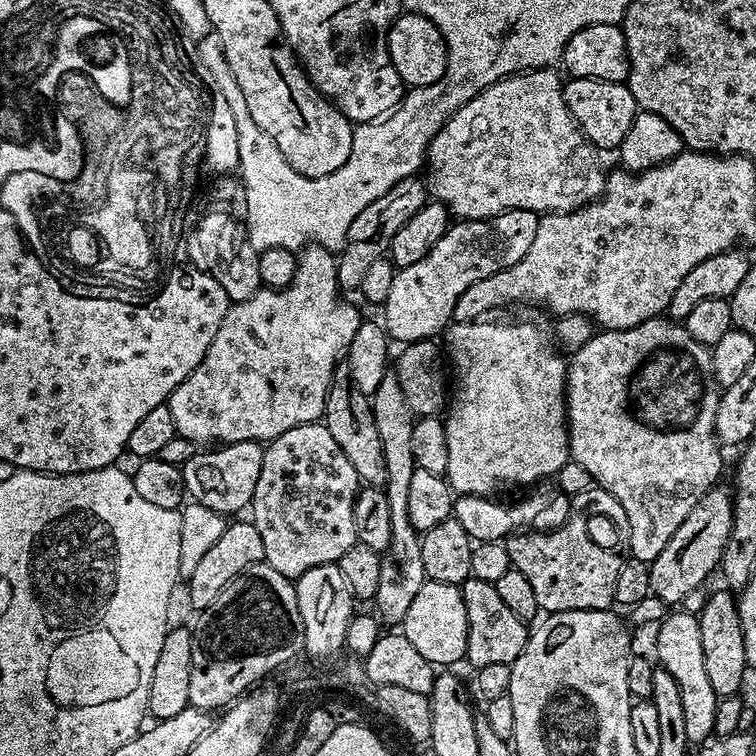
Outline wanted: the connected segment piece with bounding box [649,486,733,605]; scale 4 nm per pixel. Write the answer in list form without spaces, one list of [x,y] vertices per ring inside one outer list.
[[[713,487],[694,504],[661,553],[649,563],[651,593],[665,605],[676,604],[690,595],[719,567],[732,522],[731,491],[727,487]]]

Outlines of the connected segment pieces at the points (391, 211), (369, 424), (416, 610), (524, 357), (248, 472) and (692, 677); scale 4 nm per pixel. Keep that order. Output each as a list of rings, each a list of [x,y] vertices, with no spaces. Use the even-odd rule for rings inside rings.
[[[409,178],[390,186],[382,198],[374,198],[354,222],[350,222],[350,230],[346,230],[346,240],[343,248],[339,249],[338,261],[336,264],[336,277],[340,280],[345,289],[359,289],[362,278],[366,274],[366,269],[372,263],[378,262],[378,258],[388,256],[390,245],[394,234],[422,210],[424,204],[429,203],[430,193],[426,187],[425,181],[420,178]]]
[[[347,363],[337,364],[332,371],[332,385],[326,394],[322,422],[330,430],[334,442],[338,442],[342,454],[346,454],[350,466],[354,466],[361,485],[383,488],[386,482],[386,458],[382,450],[382,438],[378,438],[378,426],[374,422],[372,402],[369,396],[358,390],[358,386],[354,386],[354,378],[350,378]]]
[[[425,579],[422,590],[410,602],[410,610],[406,610],[406,618],[402,625],[402,631],[406,638],[426,662],[434,666],[452,666],[448,664],[461,663],[466,654],[466,606],[455,584],[443,584]],[[444,664],[444,665],[440,665]]]
[[[496,318],[476,320],[472,324],[456,322],[446,332],[446,356],[454,373],[455,388],[443,417],[446,447],[452,451],[446,479],[453,493],[461,496],[491,497],[503,484],[532,486],[543,481],[543,476],[555,477],[570,460],[566,419],[568,366],[554,343],[549,325],[547,328],[532,320],[507,324],[504,320],[492,319]]]
[[[258,440],[234,442],[211,450],[200,450],[182,466],[184,491],[195,503],[210,506],[210,510],[231,514],[240,512],[252,503],[254,486],[258,486],[258,474],[262,470],[265,445]]]
[[[699,619],[692,620],[664,620],[659,621],[660,629],[656,632],[656,656],[659,667],[665,668],[678,684],[678,690],[682,692],[682,707],[686,714],[686,738],[689,742],[704,742],[713,735],[712,727],[716,717],[716,705],[718,697],[714,686],[710,686],[710,678],[706,674],[706,662],[702,658],[702,634],[700,633]]]

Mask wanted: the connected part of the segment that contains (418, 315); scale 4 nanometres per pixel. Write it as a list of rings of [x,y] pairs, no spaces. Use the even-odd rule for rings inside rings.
[[[510,210],[499,212],[497,216],[489,216],[486,220],[460,220],[453,223],[442,238],[426,254],[414,262],[414,266],[399,269],[394,278],[394,286],[390,286],[390,294],[385,298],[382,311],[382,323],[393,341],[400,340],[401,345],[413,344],[415,340],[436,338],[453,323],[454,306],[458,306],[458,298],[470,290],[470,286],[480,284],[482,278],[490,278],[518,262],[526,250],[530,250],[530,242],[534,242],[534,233],[538,230],[540,216],[530,210]]]

